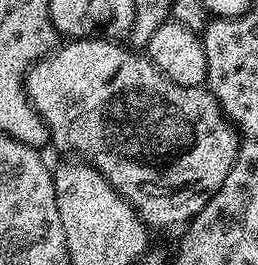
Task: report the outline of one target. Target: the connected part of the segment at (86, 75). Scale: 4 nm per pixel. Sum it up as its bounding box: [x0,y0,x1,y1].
[24,38,240,229]

